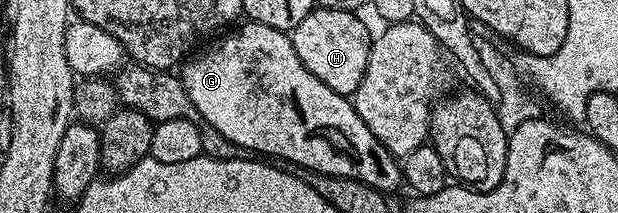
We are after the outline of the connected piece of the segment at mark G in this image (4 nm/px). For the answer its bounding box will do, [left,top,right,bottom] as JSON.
[181,22,404,194]

